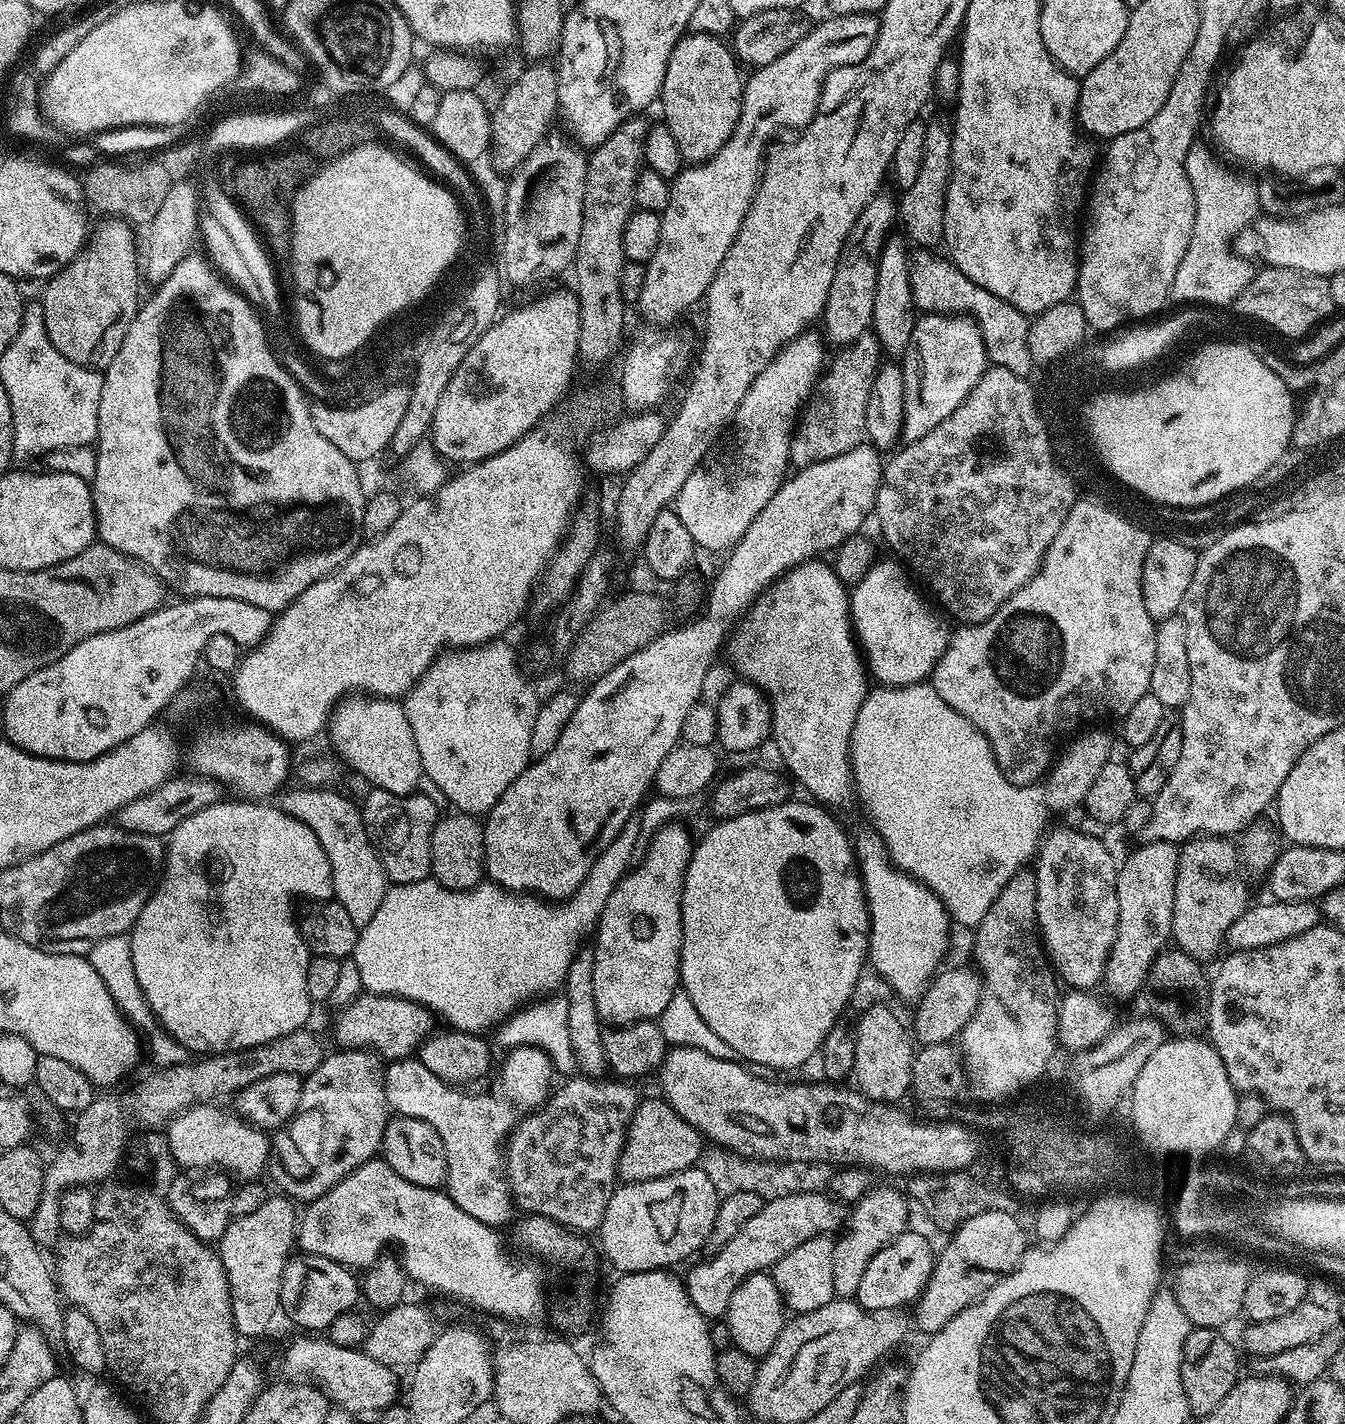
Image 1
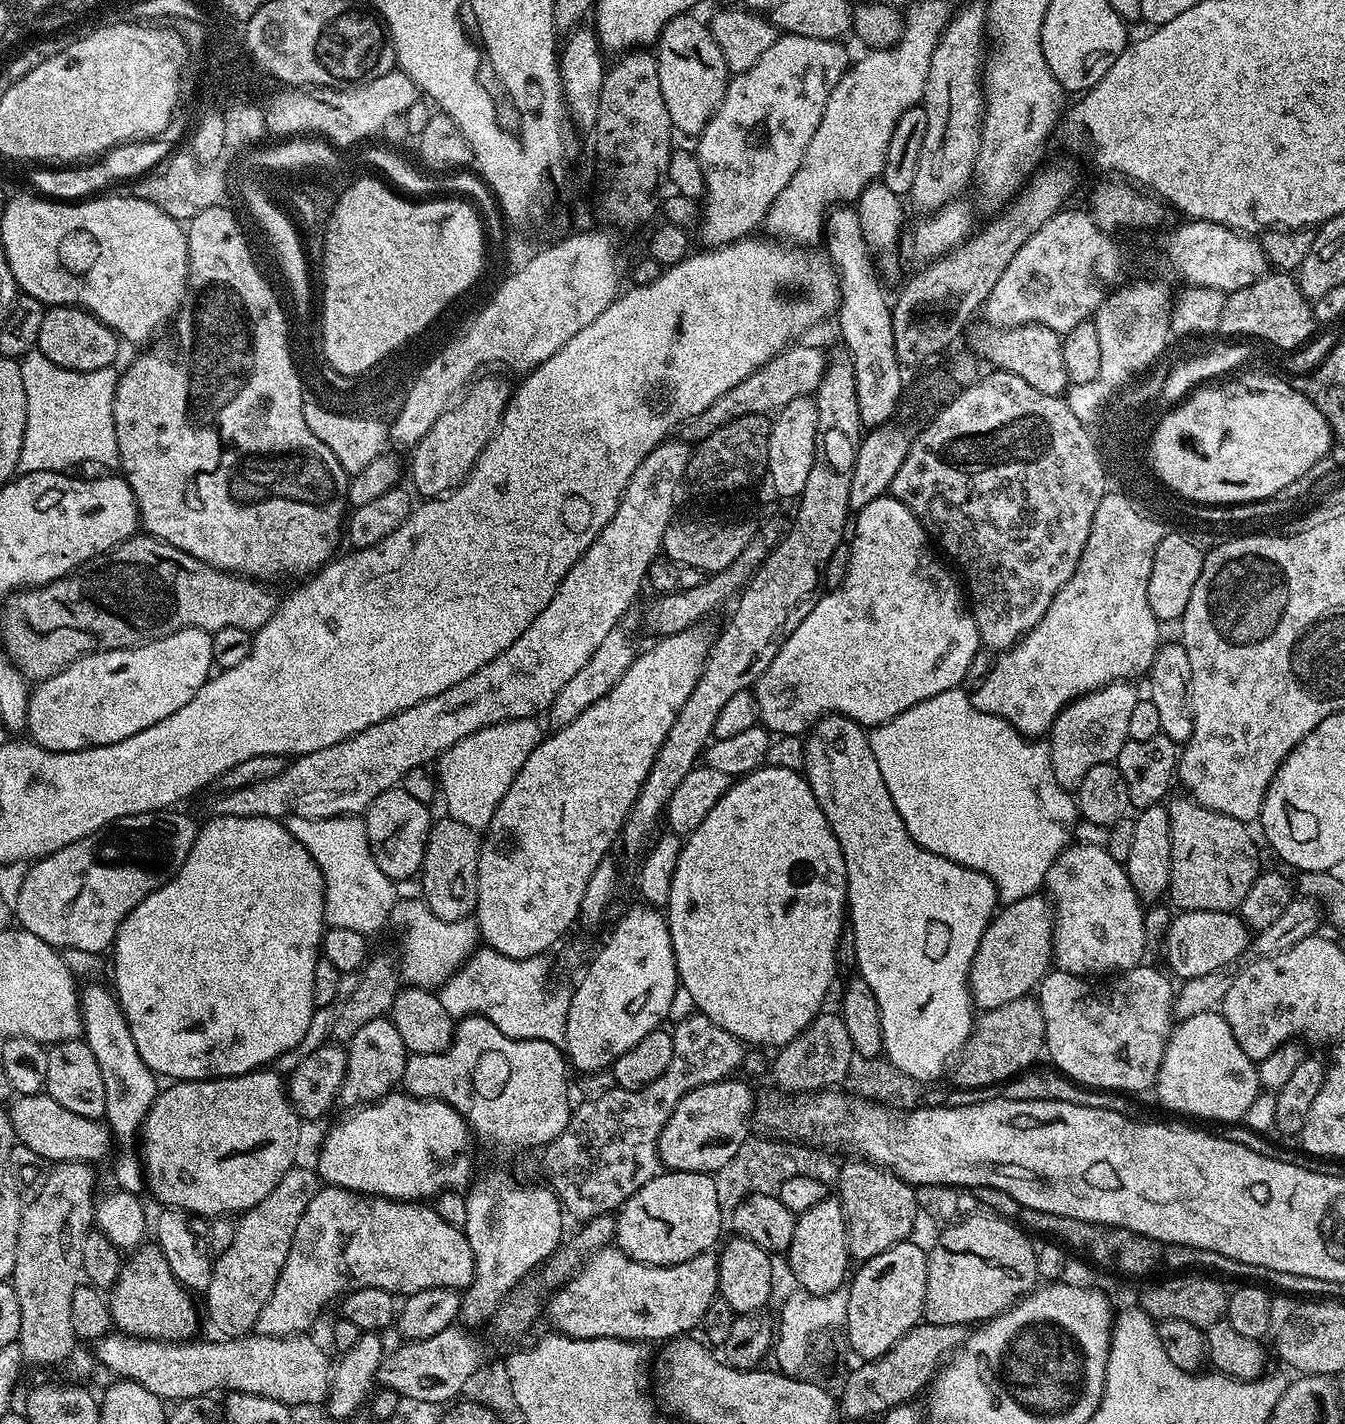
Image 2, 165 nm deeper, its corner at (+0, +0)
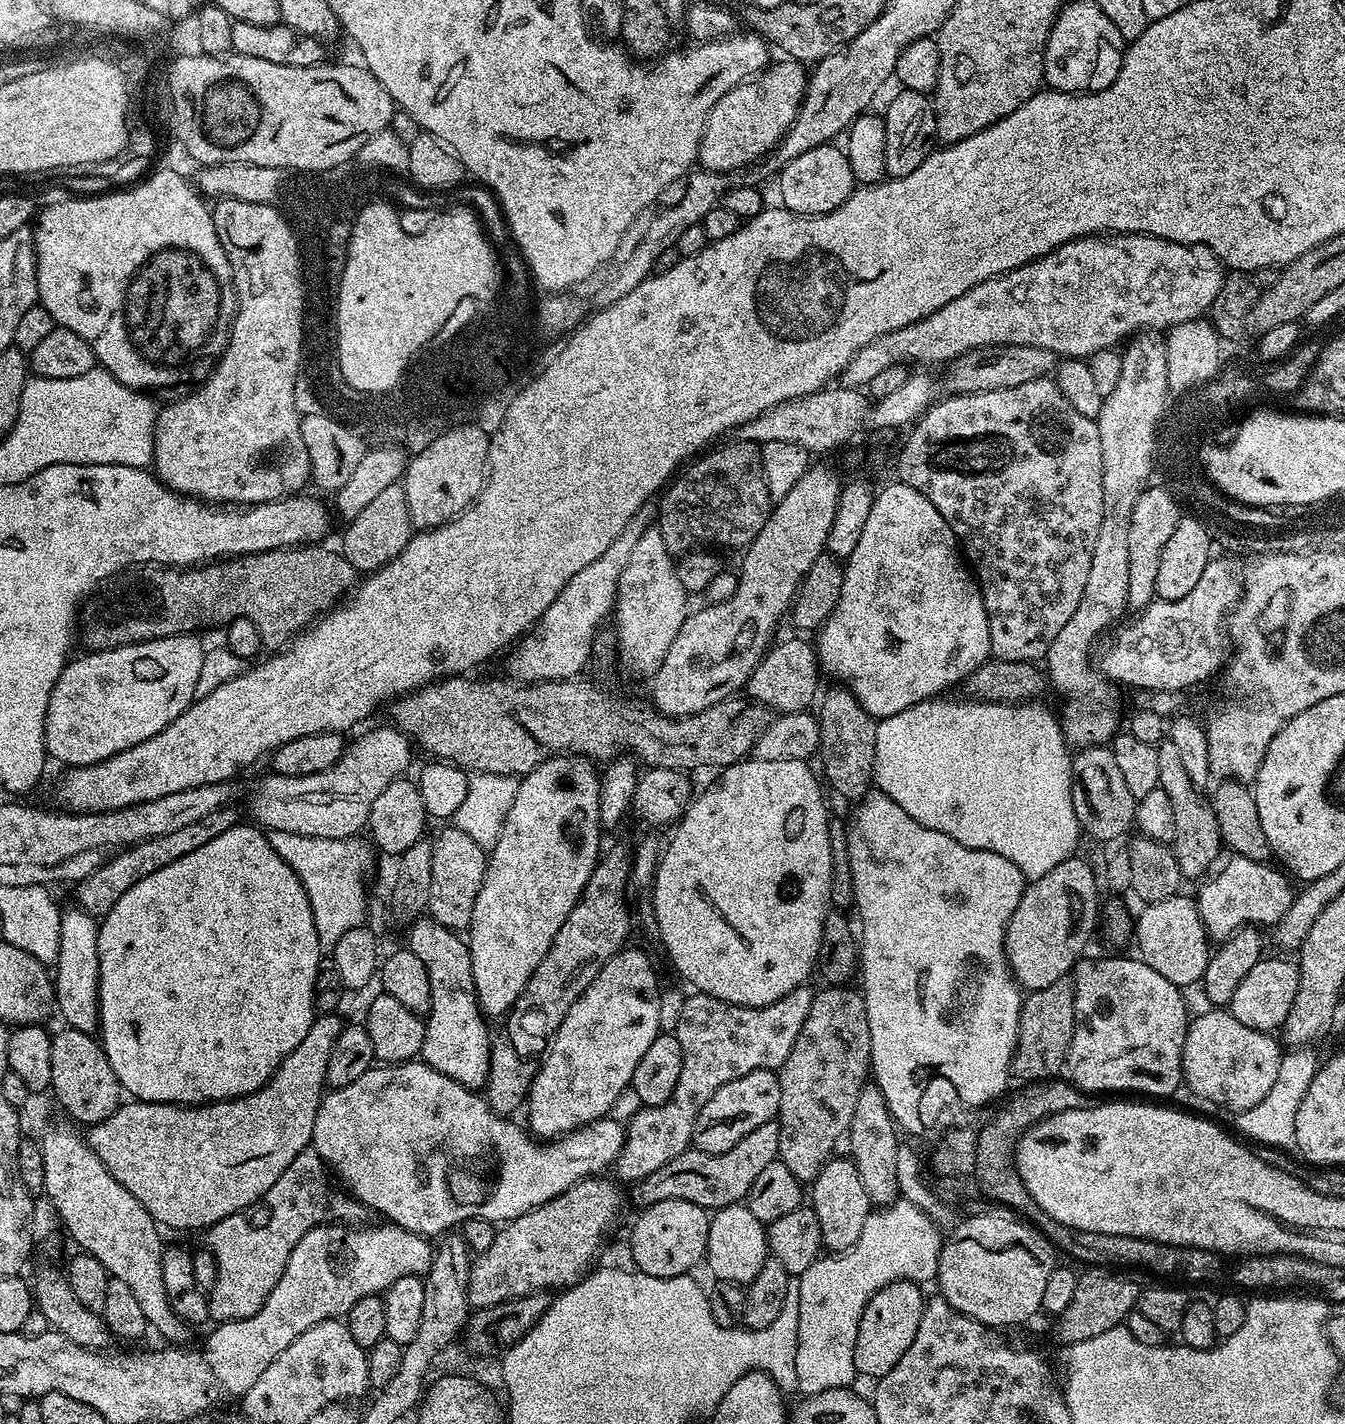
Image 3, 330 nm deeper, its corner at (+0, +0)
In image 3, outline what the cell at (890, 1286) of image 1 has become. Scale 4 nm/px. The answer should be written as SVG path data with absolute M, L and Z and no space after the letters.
M901 1282L878 1290L878 1294L870 1298L858 1326L858 1342L854 1342L854 1366L859 1377L866 1376L870 1380L884 1377L894 1368L898 1358L910 1350L926 1303L926 1296L920 1293L920 1288L916 1282Z

